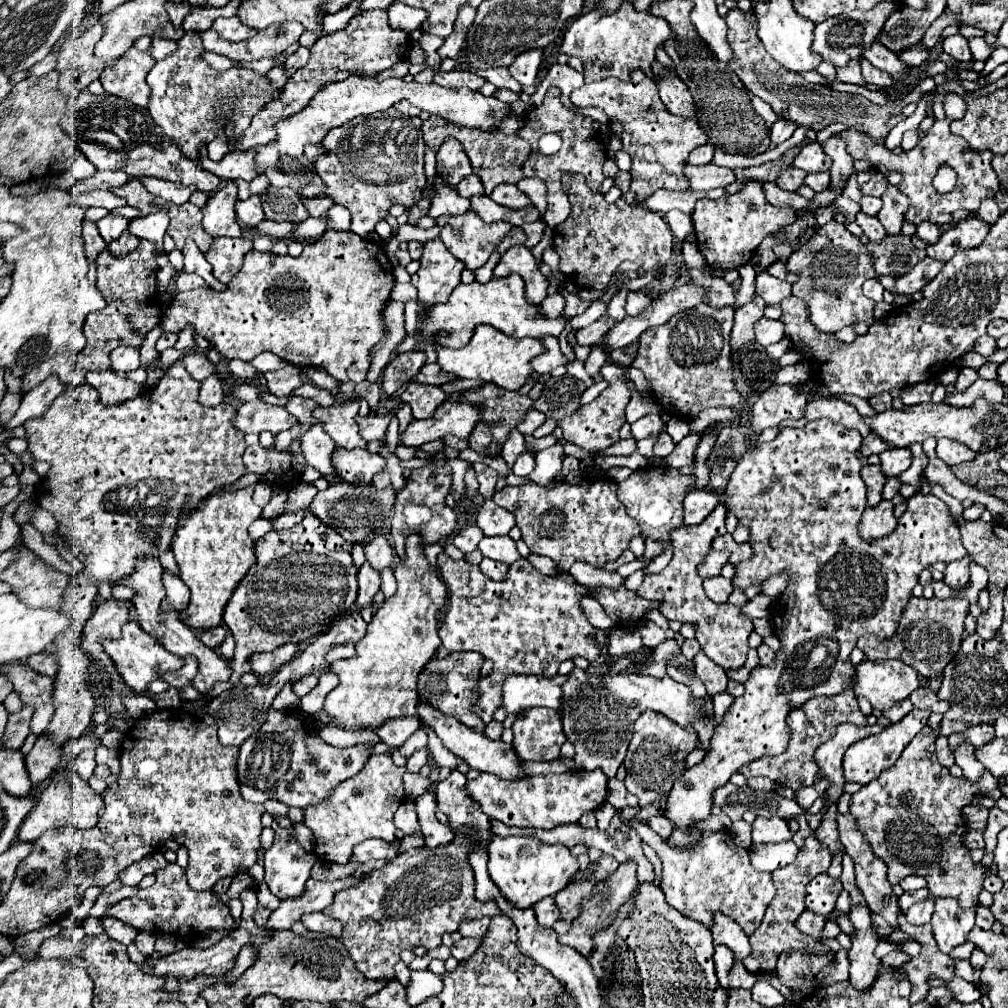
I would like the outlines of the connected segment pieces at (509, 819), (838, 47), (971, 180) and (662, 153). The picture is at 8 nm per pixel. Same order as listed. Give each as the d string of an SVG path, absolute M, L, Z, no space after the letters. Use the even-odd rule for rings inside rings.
M568 771L548 775L528 775L526 779L496 779L482 773L466 785L472 799L482 805L482 811L506 825L550 829L558 823L576 823L586 811L598 809L608 795L608 777L604 771Z
M882 1L874 7L874 11L852 11L850 15L838 15L838 17L830 17L822 23L816 25L814 31L814 53L822 55L822 61L830 61L836 69L838 67L846 67L846 63L854 61L854 59L862 59L862 53L874 43L878 31L882 29L884 21L890 17L894 5L888 1Z
M934 121L934 125L928 129L926 137L918 141L918 145L912 151L904 151L900 155L894 155L890 149L884 145L874 143L868 135L858 133L854 129L846 129L840 133L840 137L846 141L846 149L854 160L867 160L871 162L871 166L882 165L886 169L898 171L902 173L902 183L898 185L898 189L910 197L910 209L908 209L908 221L912 223L920 223L920 221L932 221L938 225L950 223L952 221L952 213L958 209L966 209L976 213L980 203L984 199L994 197L1000 191L998 185L998 177L990 165L992 161L992 153L990 151L974 151L962 137L952 135L948 121ZM948 163L956 173L958 173L958 183L954 187L952 193L939 196L934 187L932 180L936 175L938 165Z
M634 71L632 79L618 81L614 77L604 81L586 83L570 95L576 107L598 107L608 115L610 129L622 141L624 151L632 157L632 183L630 191L636 193L638 203L650 197L656 189L686 191L688 179L684 177L684 165L688 153L708 141L706 133L694 119L680 119L666 111L658 95L658 85L642 71Z

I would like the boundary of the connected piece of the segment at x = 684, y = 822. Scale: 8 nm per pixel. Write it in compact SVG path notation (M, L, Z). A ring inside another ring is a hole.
M818 419L818 421L808 421L804 427L800 429L782 429L778 433L778 437L770 443L762 443L760 447L756 447L754 451L748 451L746 455L742 455L742 459L738 461L738 467L734 469L734 475L730 477L730 483L726 485L724 489L724 503L728 507L728 513L734 513L738 517L738 523L742 525L748 525L750 529L750 547L754 549L754 555L742 563L736 563L736 575L732 579L732 585L734 589L746 589L750 585L760 585L764 583L770 575L778 575L778 573L788 573L790 575L790 581L788 581L788 587L782 593L780 605L777 607L775 614L772 618L774 631L776 631L776 637L780 639L780 651L776 653L776 659L774 663L770 663L768 667L756 667L750 671L750 679L744 683L746 687L746 693L738 699L734 699L734 703L730 705L730 709L726 711L726 715L722 717L722 723L714 729L714 739L710 739L710 751L706 753L704 761L694 765L692 769L688 769L680 779L678 783L674 783L670 795L668 795L668 801L666 801L666 811L664 815L674 823L674 831L670 835L670 839L666 839L664 843L670 845L670 847L676 847L676 849L686 849L686 847L696 847L702 839L702 833L694 829L694 825L706 817L710 817L712 813L712 805L714 805L714 791L722 785L726 785L730 781L730 777L746 763L758 759L758 757L764 757L764 755L778 755L782 753L786 747L788 747L788 741L790 741L790 727L788 727L788 715L794 707L802 707L808 699L812 699L814 695L822 695L822 693L828 693L828 695L836 695L836 693L842 693L846 689L846 685L850 683L850 677L854 675L854 667L852 667L852 661L850 661L850 653L858 641L858 637L862 637L866 631L872 633L872 635L878 635L882 639L890 639L894 635L894 631L898 629L898 621L902 617L902 611L906 607L906 603L910 601L912 597L912 589L914 585L918 583L918 575L922 569L926 569L928 565L934 565L936 561L944 561L944 563L950 563L950 561L956 561L956 559L962 559L966 555L966 549L962 547L962 541L960 541L960 531L958 531L958 525L956 521L952 521L950 517L950 511L948 511L948 505L944 501L940 501L938 497L934 497L932 494L924 495L922 493L916 493L916 495L910 497L907 501L907 510L901 518L898 519L898 524L895 531L888 535L888 537L882 537L882 539L874 539L874 543L866 543L860 535L858 535L858 523L860 523L860 513L864 511L866 507L866 485L862 483L862 477L860 477L860 469L862 469L862 461L858 457L858 451L860 451L860 445L862 445L862 437L858 435L858 431L850 431L850 429L844 429L840 425L834 425L830 419ZM820 643L820 663L810 663L810 655L814 653L816 645Z

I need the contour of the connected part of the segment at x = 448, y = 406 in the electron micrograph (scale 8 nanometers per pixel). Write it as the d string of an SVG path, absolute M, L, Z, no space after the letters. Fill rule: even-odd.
M458 393L448 395L448 399L434 411L428 419L412 419L406 431L398 433L400 445L424 445L434 439L444 439L446 435L454 435L458 439L468 439L474 425L480 419L480 409L458 403Z

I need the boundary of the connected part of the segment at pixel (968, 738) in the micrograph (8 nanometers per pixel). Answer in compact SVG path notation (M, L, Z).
M976 725L968 727L964 733L954 733L952 735L952 749L958 749L962 743L970 743L974 747L986 745L994 737L994 727L992 725Z

